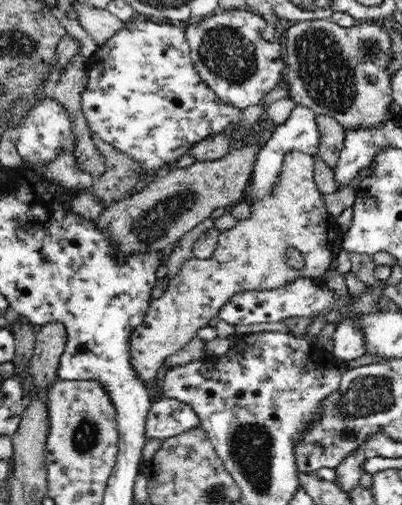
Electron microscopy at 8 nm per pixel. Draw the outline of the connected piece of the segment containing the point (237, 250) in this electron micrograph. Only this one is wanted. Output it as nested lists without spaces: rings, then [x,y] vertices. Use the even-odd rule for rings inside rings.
[[[294,150],[286,153],[282,171],[278,175],[278,183],[274,185],[274,189],[270,189],[270,195],[262,197],[262,201],[250,201],[249,217],[238,220],[233,229],[221,233],[211,257],[208,259],[194,257],[186,260],[175,277],[168,282],[162,296],[151,300],[142,325],[134,329],[130,337],[130,364],[140,380],[146,383],[161,375],[165,370],[164,360],[184,347],[188,341],[192,341],[196,331],[208,326],[210,319],[218,316],[222,305],[226,305],[238,293],[278,289],[297,277],[308,277],[323,283],[324,273],[331,267],[342,235],[335,225],[335,217],[325,206],[323,194],[318,191],[314,174],[313,156]],[[288,247],[298,249],[304,257],[304,266],[301,269],[296,270],[286,263],[285,254]]]

